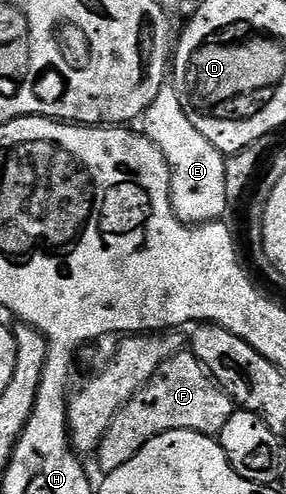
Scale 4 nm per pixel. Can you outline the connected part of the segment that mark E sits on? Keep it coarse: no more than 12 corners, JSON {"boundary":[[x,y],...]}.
{"boundary":[[166,81],[141,125],[168,163],[177,219],[220,220],[226,156]]}

